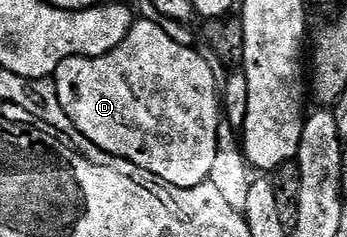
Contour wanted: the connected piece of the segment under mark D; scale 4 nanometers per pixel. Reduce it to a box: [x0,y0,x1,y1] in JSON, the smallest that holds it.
[53,20,221,189]

